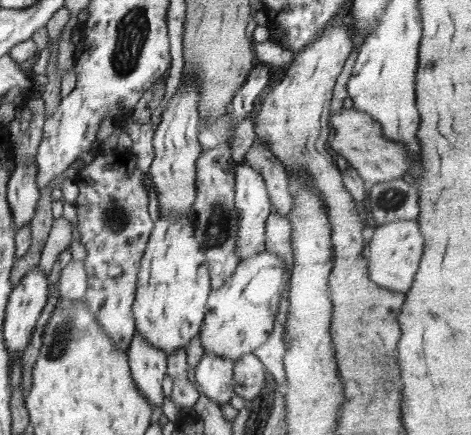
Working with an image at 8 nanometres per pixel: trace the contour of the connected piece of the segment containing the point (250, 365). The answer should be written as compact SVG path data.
M253 353L243 355L234 362L233 376L234 395L242 397L246 402L257 402L268 376L258 357Z

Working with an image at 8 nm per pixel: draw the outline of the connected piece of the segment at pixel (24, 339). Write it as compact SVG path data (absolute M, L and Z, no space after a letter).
M36 264L26 276L11 288L5 312L4 334L7 352L14 357L22 355L33 336L36 321L48 298L48 280Z

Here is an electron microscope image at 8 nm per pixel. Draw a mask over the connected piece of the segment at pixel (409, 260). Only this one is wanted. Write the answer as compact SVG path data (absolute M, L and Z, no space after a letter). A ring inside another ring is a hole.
M397 220L377 225L368 234L366 255L370 280L388 291L408 292L423 255L424 237L417 220Z

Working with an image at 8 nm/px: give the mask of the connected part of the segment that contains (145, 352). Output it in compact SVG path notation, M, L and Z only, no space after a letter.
M135 333L127 351L129 370L141 396L158 411L164 406L163 379L167 374L167 357L163 351L148 345Z

